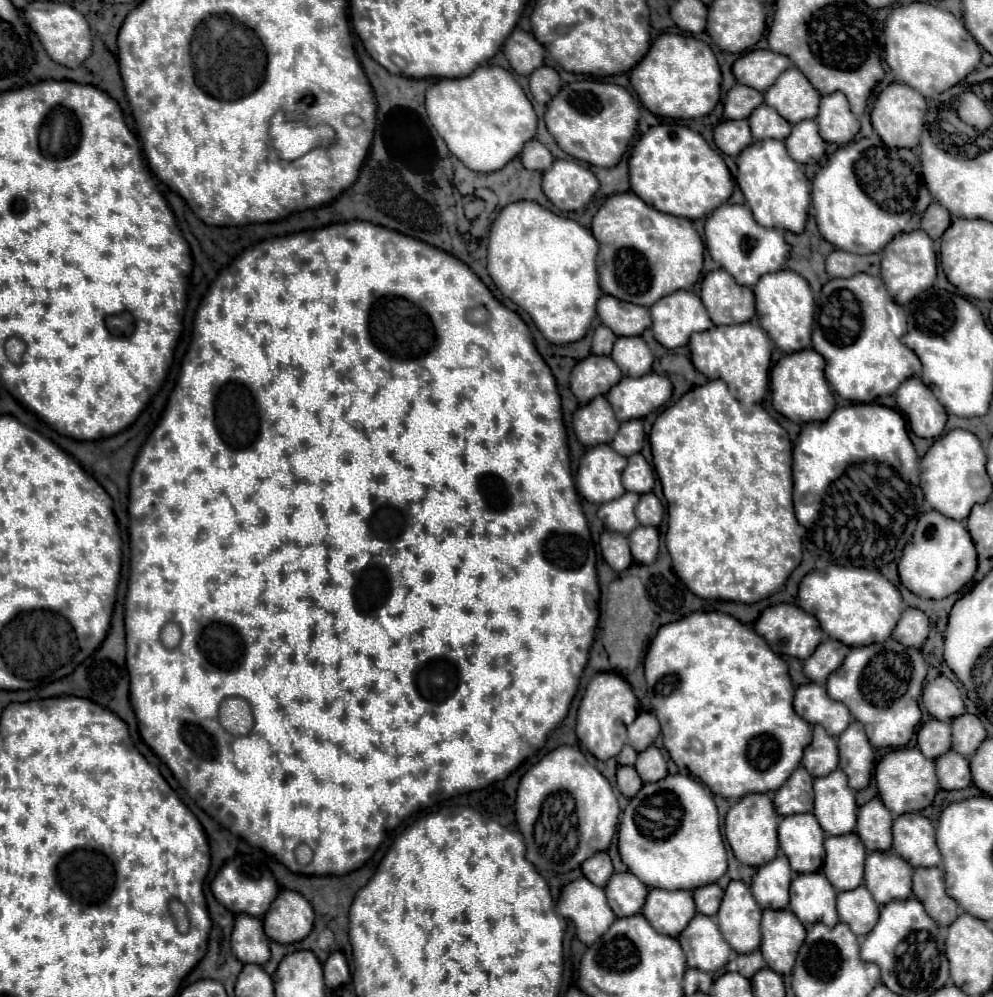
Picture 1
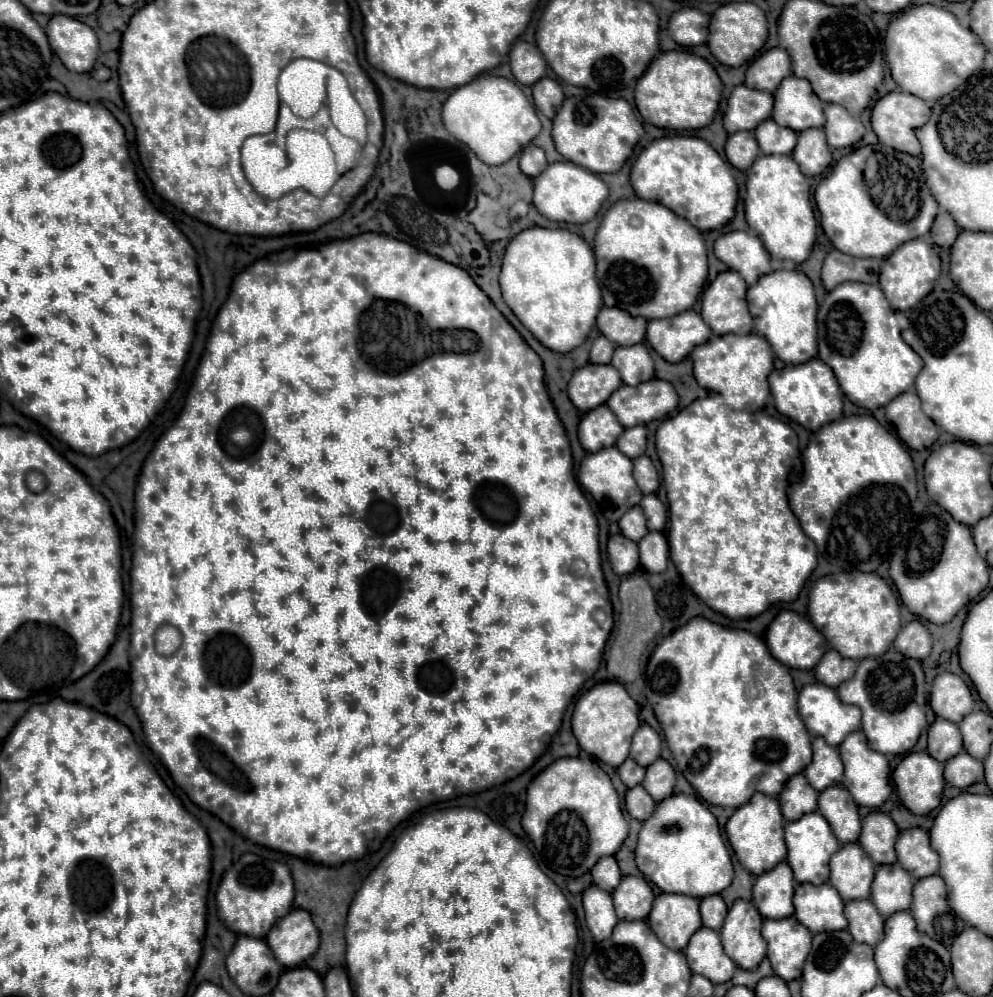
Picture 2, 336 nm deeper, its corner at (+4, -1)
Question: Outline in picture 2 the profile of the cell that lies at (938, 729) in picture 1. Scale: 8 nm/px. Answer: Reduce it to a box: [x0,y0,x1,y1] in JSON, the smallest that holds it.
[928,719,962,761]

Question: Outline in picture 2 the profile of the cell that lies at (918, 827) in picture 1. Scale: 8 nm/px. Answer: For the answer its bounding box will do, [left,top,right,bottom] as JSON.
[896,827,940,879]

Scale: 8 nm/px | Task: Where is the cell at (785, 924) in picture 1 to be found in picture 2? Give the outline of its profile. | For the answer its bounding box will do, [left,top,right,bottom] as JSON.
[762,917,812,981]

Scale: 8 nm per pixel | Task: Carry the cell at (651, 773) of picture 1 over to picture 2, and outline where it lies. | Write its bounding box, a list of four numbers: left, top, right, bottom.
[642,759,674,803]

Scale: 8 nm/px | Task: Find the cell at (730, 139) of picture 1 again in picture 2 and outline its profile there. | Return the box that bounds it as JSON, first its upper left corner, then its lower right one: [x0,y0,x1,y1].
[724,131,760,169]

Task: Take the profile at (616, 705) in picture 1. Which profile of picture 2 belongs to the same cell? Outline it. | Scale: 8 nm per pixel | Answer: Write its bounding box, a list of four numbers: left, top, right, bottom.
[572,681,640,767]

